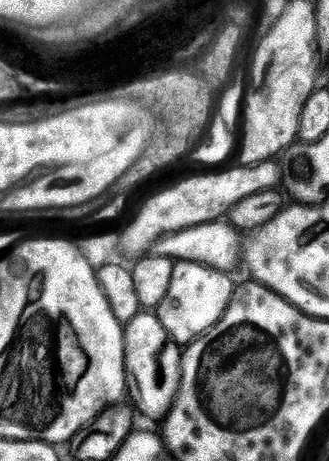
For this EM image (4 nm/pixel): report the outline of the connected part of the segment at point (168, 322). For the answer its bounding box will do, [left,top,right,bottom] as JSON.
[156,261,236,347]

